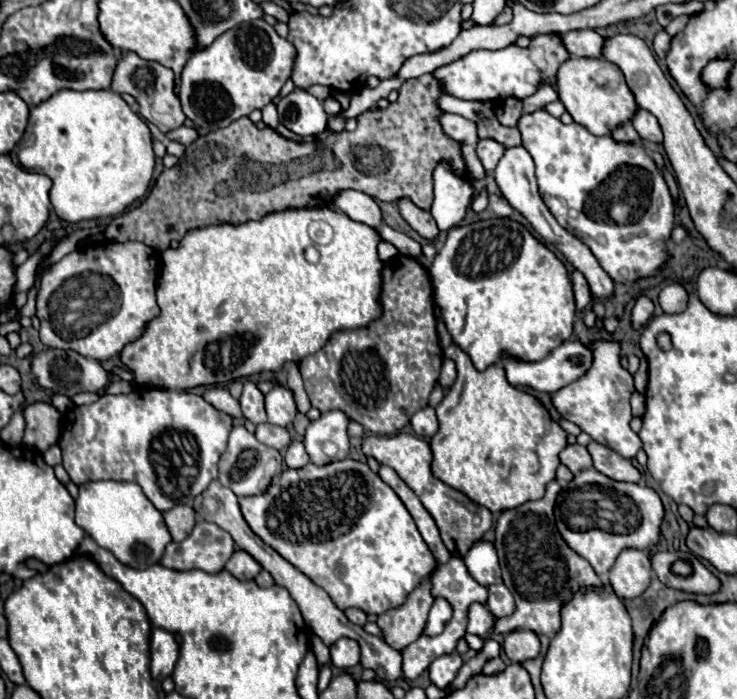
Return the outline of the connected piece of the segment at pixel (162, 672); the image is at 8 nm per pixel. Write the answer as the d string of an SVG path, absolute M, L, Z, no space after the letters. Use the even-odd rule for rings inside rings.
M154 629L150 639L150 671L154 679L164 679L172 673L172 667L176 665L176 647L174 635L168 631Z

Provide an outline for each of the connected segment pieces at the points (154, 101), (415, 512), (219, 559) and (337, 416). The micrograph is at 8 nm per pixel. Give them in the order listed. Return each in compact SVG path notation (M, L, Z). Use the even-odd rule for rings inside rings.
M132 51L122 53L120 63L116 65L116 71L114 71L112 91L132 95L136 99L136 103L140 105L140 115L146 121L154 123L162 133L168 133L168 131L180 127L186 119L186 115L182 113L182 107L180 107L180 99L174 93L174 71L156 61L146 61Z
M380 465L378 475L380 475L380 479L382 479L384 483L388 483L388 485L394 489L394 493L402 499L402 503L406 505L406 509L408 509L410 515L414 517L420 535L424 537L424 541L428 543L430 551L432 551L434 557L436 557L436 563L438 563L438 565L446 563L446 561L450 559L450 551L448 551L446 545L442 543L440 531L438 531L438 527L436 527L432 515L424 509L424 505L420 503L420 499L416 497L416 493L396 475L394 469L390 469L390 467L386 467L386 465Z
M198 519L192 533L184 541L170 543L166 547L160 563L176 571L202 569L206 573L220 573L232 553L232 537L216 523Z
M342 411L322 413L316 421L310 421L304 433L304 447L314 465L328 465L332 461L340 461L348 457L348 417ZM324 443L336 445L336 455L326 455L322 451ZM332 459L332 461L330 461Z

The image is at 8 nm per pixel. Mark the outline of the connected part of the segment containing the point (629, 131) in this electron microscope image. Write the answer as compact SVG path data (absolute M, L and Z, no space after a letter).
M628 122L616 128L612 132L612 137L618 142L634 143L640 139L639 134L634 129L633 125Z

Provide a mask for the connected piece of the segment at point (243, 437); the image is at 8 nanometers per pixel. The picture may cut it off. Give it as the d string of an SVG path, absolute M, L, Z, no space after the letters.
M236 425L230 431L228 447L226 447L226 451L218 463L218 481L224 487L232 489L238 497L258 495L270 487L274 475L280 471L282 471L282 455L276 449L264 447L252 433L246 431L244 425Z

